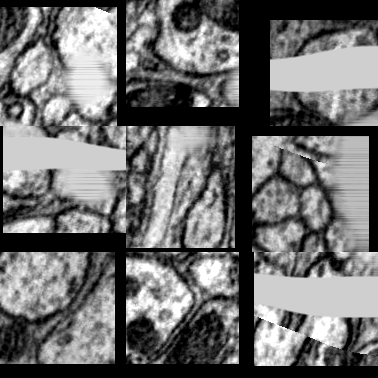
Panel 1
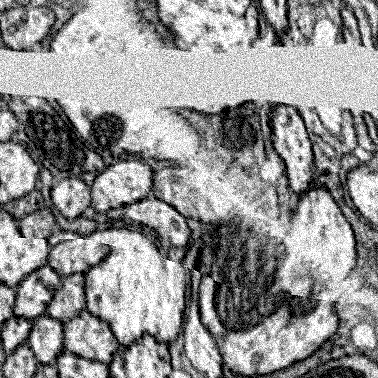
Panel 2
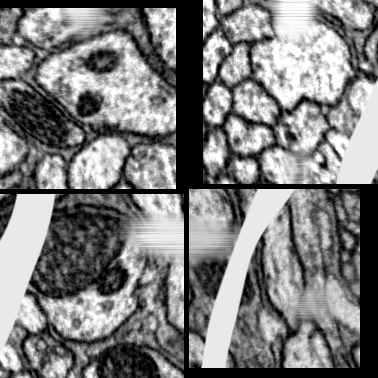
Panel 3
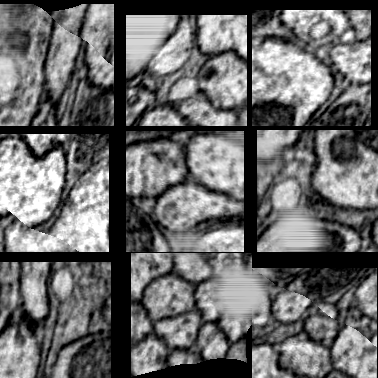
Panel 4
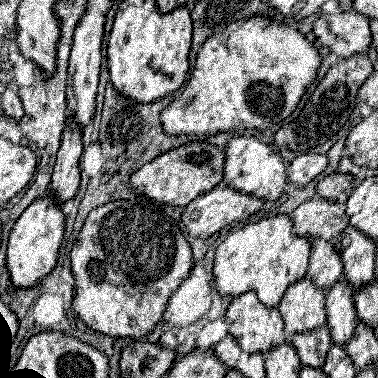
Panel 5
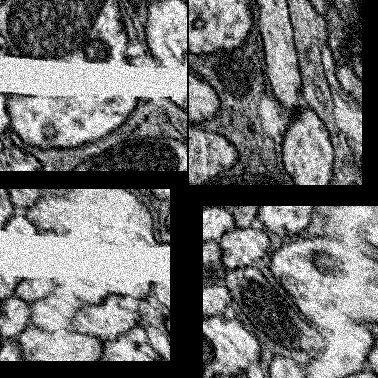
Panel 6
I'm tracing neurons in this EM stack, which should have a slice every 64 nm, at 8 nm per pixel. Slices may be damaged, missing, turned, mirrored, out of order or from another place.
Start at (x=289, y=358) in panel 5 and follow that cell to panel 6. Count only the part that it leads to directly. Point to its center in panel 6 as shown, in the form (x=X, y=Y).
(x=75, y=351)

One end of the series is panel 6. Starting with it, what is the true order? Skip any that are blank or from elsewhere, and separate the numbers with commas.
6, 3, 1, 2, 4, 5

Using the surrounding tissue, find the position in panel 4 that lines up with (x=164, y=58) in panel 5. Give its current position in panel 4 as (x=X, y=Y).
(x=33, y=198)

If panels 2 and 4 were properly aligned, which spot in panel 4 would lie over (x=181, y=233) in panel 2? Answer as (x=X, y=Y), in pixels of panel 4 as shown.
(x=165, y=216)

